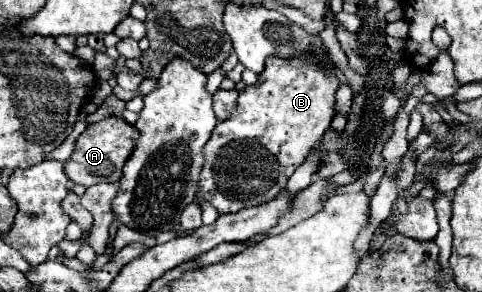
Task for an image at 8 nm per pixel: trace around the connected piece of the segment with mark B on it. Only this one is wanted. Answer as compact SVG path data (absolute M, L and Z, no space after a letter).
M314 49L306 55L294 55L292 59L268 57L258 81L240 93L234 113L216 125L212 139L206 143L198 193L220 213L236 213L240 209L256 207L274 199L286 187L288 177L298 169L298 165L302 165L312 145L316 145L330 127L336 105L334 95L338 87L340 79L336 71L330 65L324 71L324 63L318 59Z

